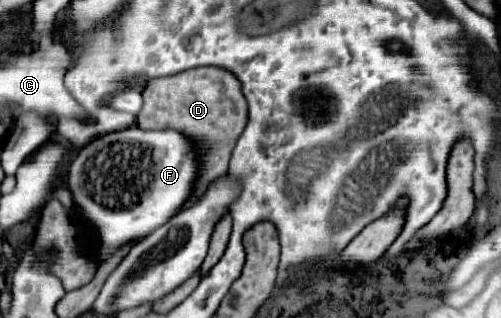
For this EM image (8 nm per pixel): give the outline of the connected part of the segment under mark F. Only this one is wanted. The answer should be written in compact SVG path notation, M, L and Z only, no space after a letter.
M137 126L105 134L81 148L69 166L67 184L83 216L97 226L101 262L125 242L149 236L181 210L197 178L195 156L183 134L175 130L145 132Z

